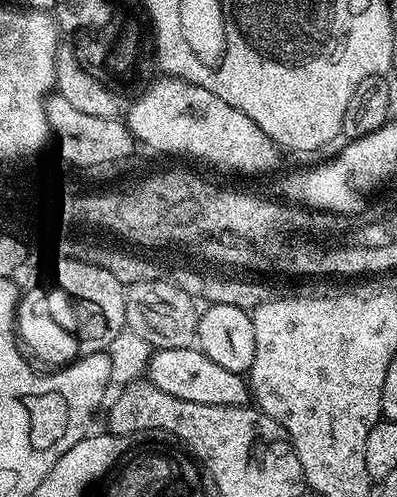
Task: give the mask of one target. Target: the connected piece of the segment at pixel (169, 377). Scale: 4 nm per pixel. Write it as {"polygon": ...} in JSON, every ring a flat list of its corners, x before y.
{"polygon":[[199,347,155,350,148,361,146,377,154,387,158,387,158,391,166,391,166,395,174,395,174,399,186,399,190,403,238,407,247,406,250,401,250,385,245,374,235,373,214,363,214,359,207,357]]}

